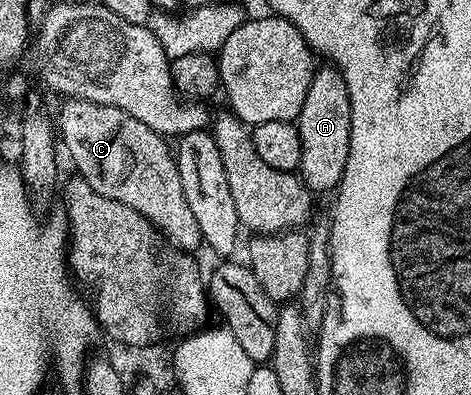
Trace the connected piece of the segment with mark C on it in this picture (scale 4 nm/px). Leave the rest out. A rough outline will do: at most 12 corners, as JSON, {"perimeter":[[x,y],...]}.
{"perimeter":[[66,98],[73,171],[183,253],[203,243],[167,141],[116,106]]}

